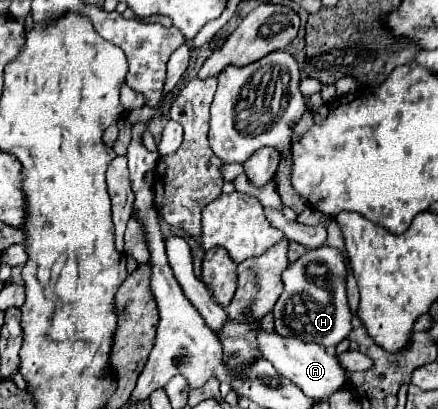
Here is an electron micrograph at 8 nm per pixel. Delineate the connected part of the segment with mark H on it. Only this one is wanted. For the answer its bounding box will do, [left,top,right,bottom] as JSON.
[274,245,352,347]

